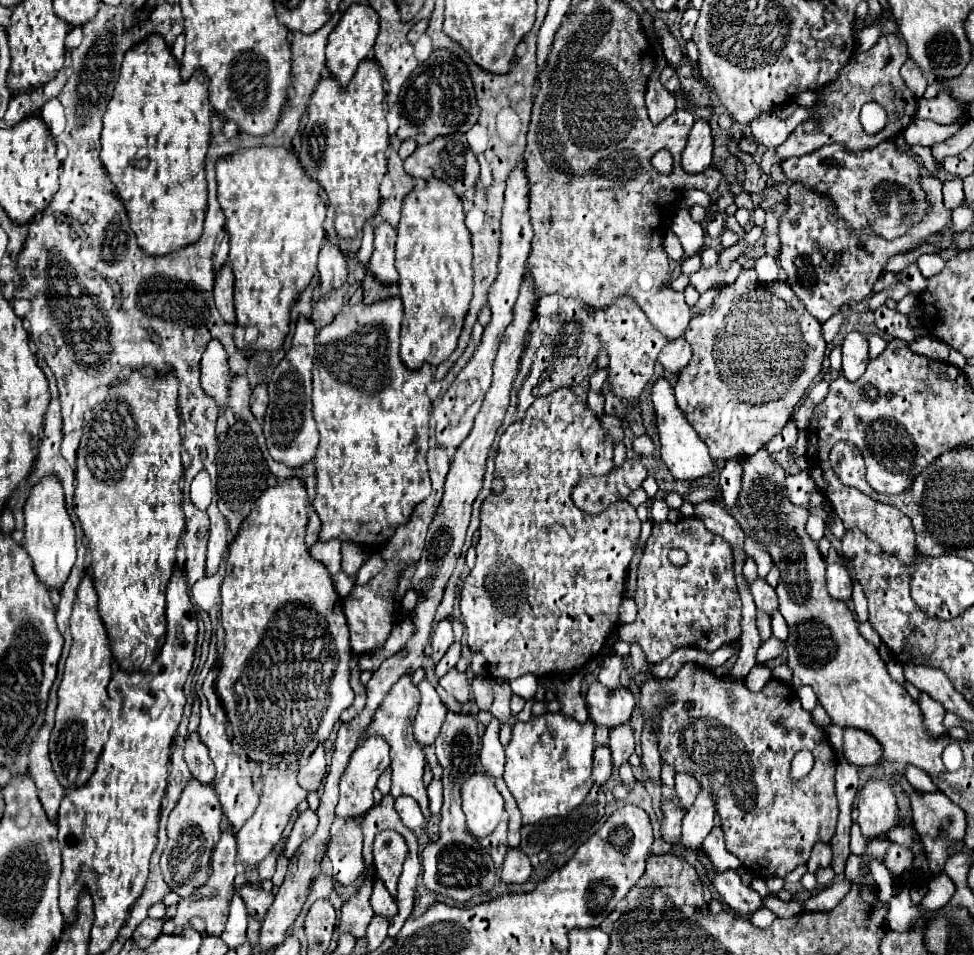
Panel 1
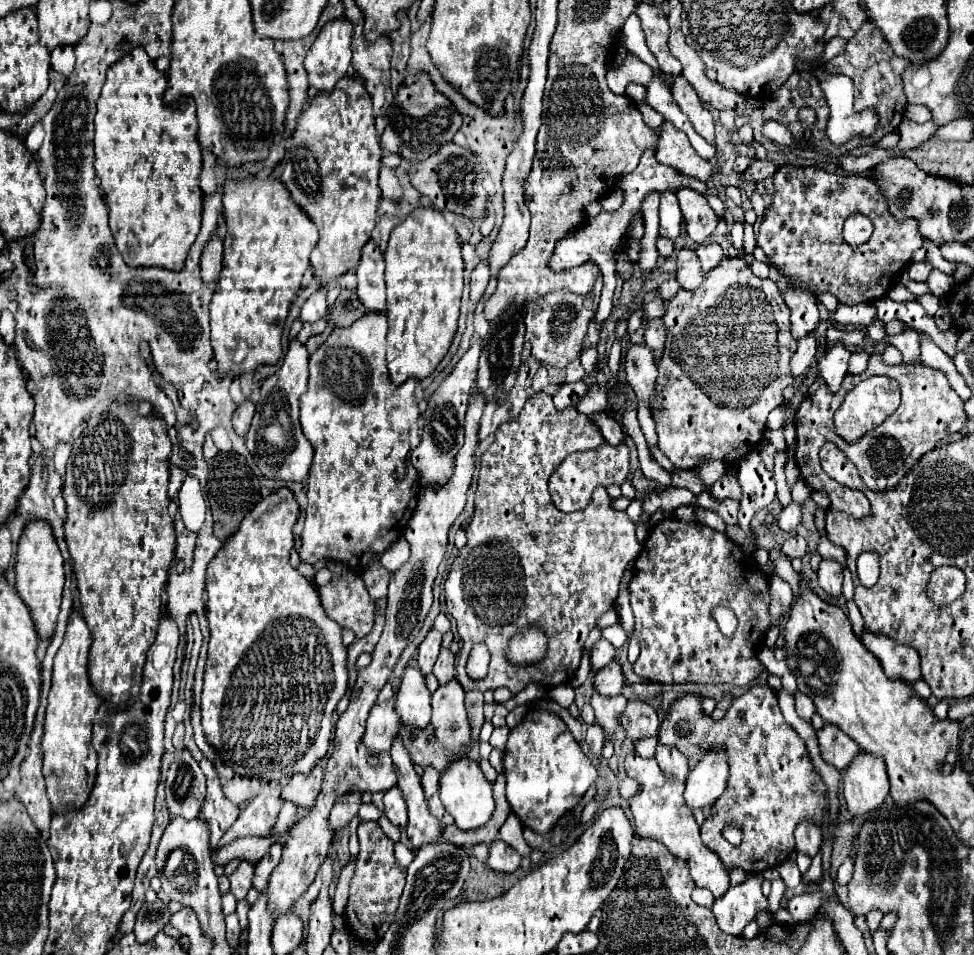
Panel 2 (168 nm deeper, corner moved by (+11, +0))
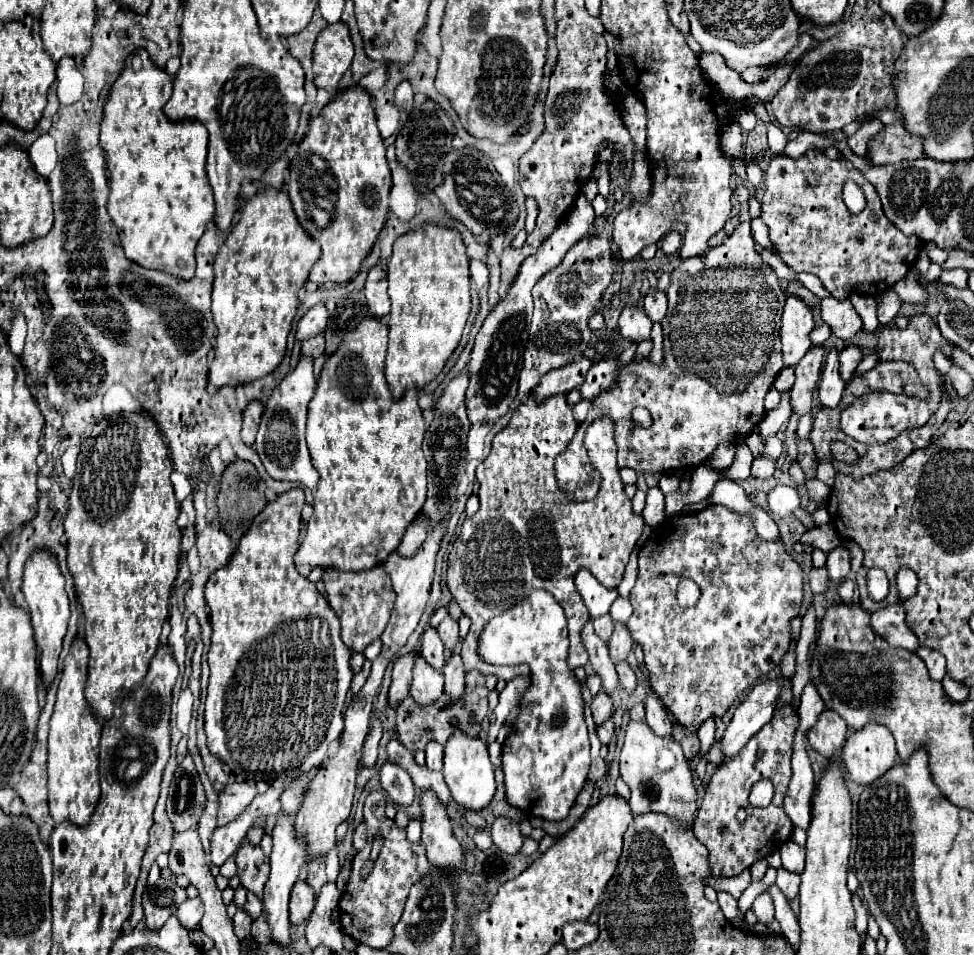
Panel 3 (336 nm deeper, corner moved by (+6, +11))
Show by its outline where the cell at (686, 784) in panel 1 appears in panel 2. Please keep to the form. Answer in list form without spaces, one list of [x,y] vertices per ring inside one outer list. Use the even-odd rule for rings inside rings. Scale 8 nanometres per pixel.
[[[657,746],[655,760],[667,778],[675,778],[679,782],[685,782],[685,778],[689,774],[689,762],[677,748]]]

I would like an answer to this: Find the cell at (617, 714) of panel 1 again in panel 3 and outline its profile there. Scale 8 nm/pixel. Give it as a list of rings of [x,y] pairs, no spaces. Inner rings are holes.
[[[616,621],[616,623],[614,623],[614,633],[612,633],[610,641],[608,641],[612,661],[622,661],[622,659],[626,659],[628,653],[630,653],[630,649],[632,649],[632,645],[634,645],[634,643],[632,643],[632,637],[630,637],[628,627],[626,627],[624,623]]]

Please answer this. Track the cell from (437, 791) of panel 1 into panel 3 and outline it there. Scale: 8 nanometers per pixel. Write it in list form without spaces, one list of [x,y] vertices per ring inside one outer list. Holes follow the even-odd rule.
[[[430,741],[426,745],[426,767],[432,771],[442,771],[442,757],[444,757],[444,747],[436,741]]]

